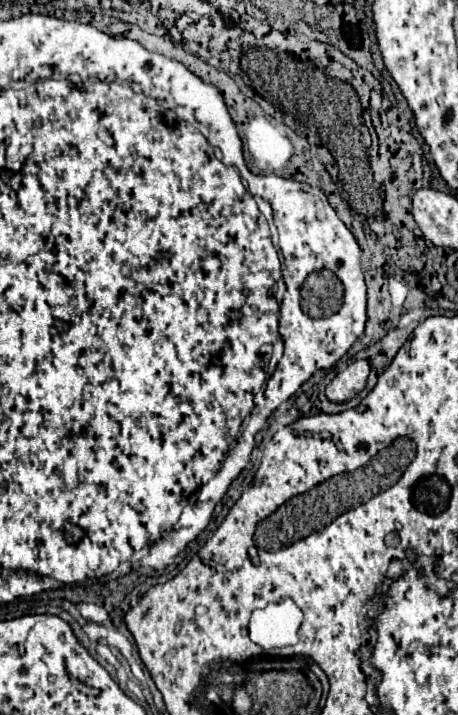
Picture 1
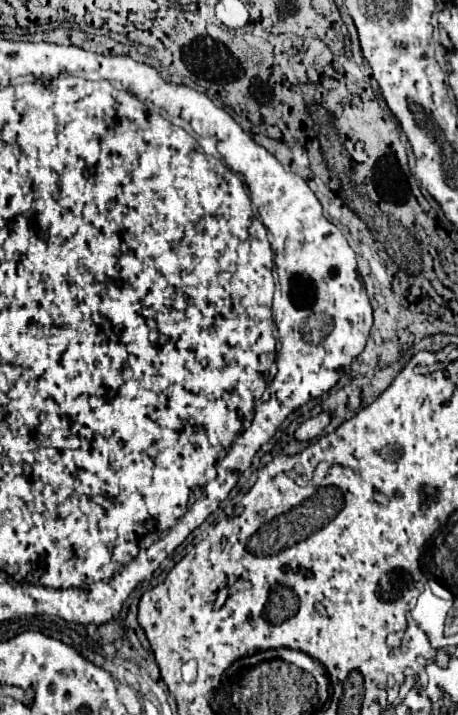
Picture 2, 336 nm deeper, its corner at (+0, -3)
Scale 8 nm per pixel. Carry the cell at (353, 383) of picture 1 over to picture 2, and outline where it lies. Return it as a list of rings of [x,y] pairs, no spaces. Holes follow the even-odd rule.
[[[324,411],[324,413],[316,415],[316,417],[310,417],[308,421],[304,421],[304,423],[298,427],[296,439],[300,439],[300,441],[310,441],[310,439],[318,437],[318,435],[324,431],[324,427],[330,423],[330,419],[332,419],[332,413],[330,413],[330,411]]]

